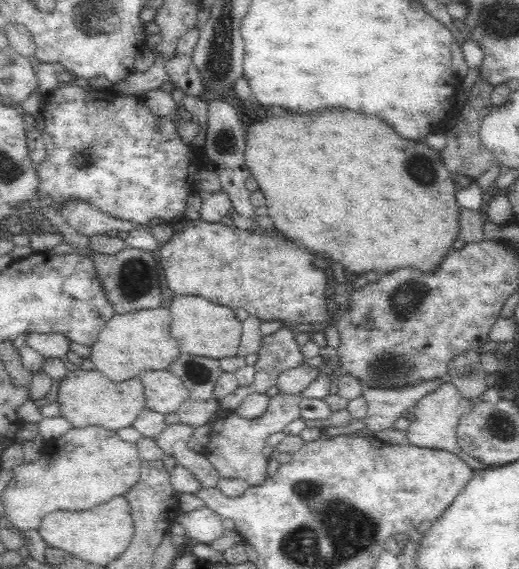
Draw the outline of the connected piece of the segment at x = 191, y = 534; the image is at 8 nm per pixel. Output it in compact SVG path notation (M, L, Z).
M201 507L189 512L179 511L176 522L186 529L186 536L194 541L215 545L223 532L223 518L208 507Z

